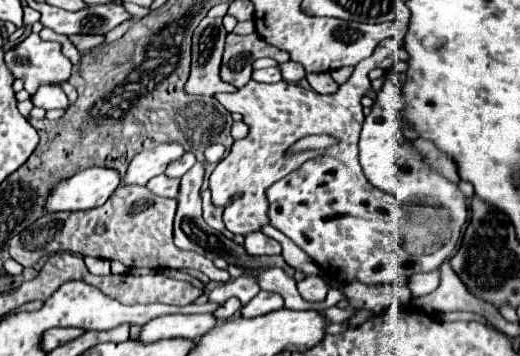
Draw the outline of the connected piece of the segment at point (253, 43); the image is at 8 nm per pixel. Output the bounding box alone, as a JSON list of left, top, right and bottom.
[219,33,291,87]

